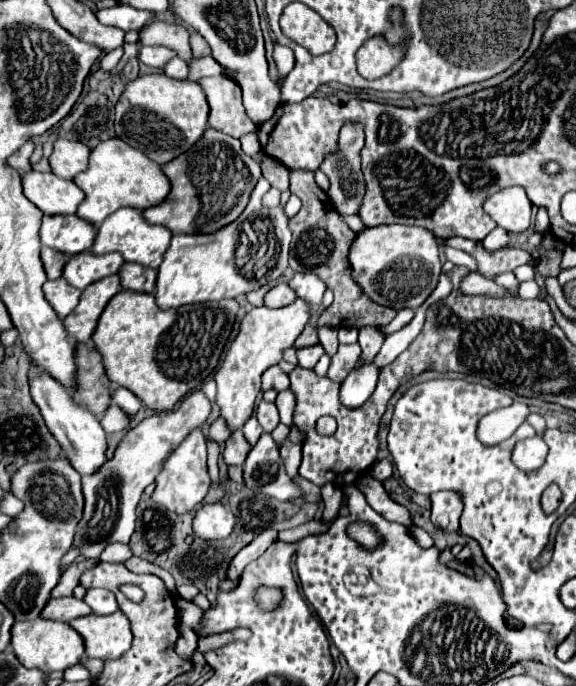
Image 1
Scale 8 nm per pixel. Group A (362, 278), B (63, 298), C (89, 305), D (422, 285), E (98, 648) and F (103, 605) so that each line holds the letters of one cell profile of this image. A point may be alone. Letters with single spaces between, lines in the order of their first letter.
A D
B
C
E
F

